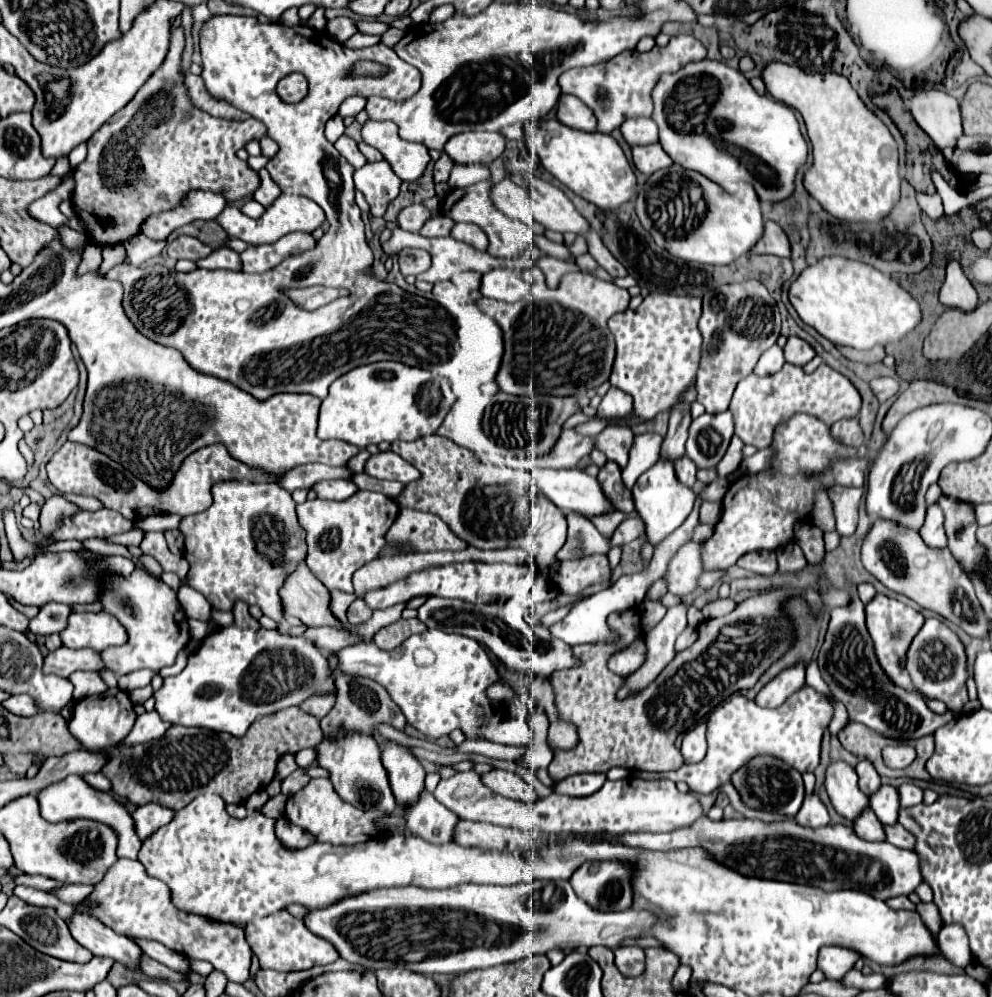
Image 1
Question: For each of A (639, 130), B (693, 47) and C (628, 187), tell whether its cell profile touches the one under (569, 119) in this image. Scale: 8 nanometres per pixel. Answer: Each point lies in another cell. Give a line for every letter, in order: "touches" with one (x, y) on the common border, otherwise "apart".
A: apart
B: touches (586, 106)
C: touches (574, 128)

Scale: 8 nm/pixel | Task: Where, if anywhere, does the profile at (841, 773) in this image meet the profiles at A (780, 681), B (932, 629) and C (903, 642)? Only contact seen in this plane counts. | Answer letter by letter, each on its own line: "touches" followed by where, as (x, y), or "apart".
A: apart
B: apart
C: apart

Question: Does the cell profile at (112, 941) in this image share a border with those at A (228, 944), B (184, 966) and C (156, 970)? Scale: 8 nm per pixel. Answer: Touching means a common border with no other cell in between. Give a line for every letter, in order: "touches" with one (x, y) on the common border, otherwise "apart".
A: touches (104, 924)
B: touches (138, 946)
C: touches (139, 963)

